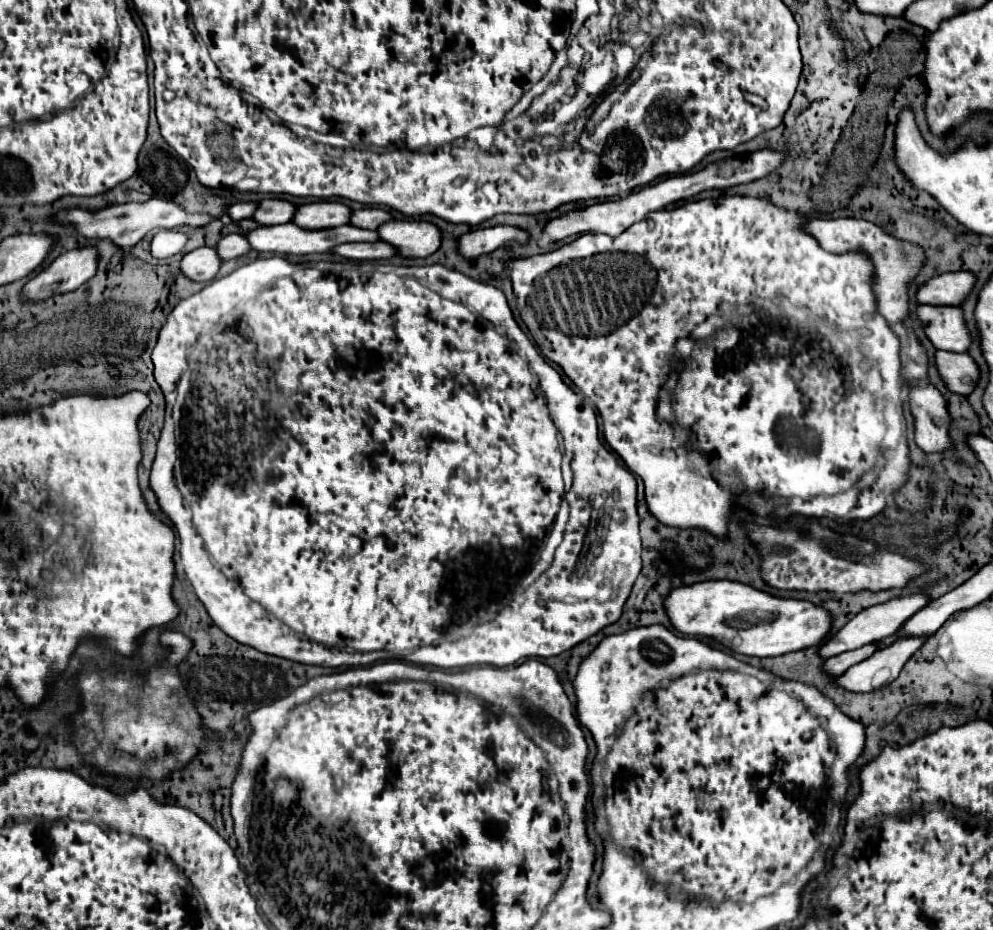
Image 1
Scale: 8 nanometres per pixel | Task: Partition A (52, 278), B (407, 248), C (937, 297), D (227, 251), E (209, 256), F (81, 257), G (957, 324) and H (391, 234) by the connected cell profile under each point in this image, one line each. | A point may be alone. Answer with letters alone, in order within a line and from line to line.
A F
B H
C
D
E
G

